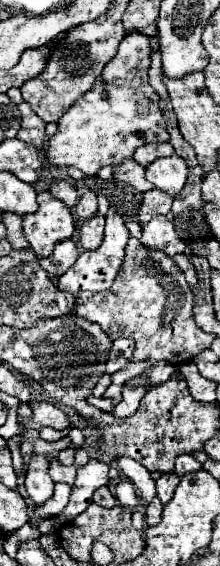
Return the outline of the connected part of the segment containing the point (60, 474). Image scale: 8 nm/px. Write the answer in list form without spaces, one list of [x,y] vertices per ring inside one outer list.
[[[52,462],[50,476],[52,476],[54,482],[66,482],[68,486],[72,486],[74,484],[74,476],[76,476],[76,468],[66,468],[60,462]]]

